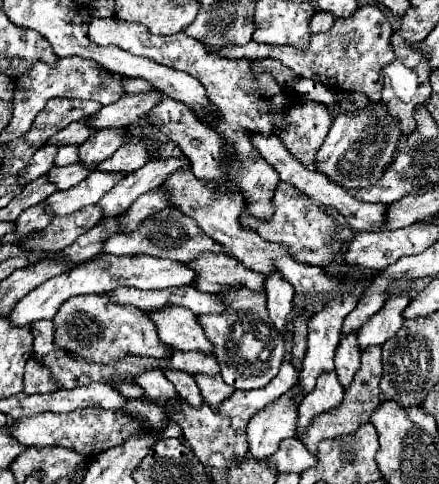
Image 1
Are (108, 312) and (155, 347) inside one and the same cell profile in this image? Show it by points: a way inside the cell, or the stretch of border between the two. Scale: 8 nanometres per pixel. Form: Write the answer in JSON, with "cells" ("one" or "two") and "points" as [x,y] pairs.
{"cells":"one","points":[[140,321]]}

